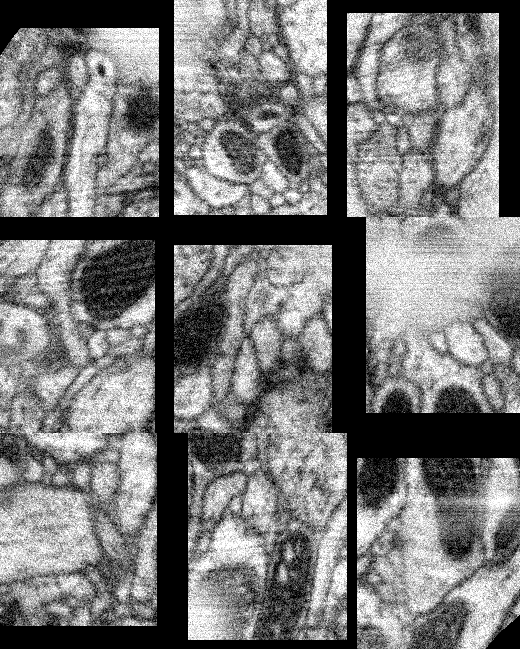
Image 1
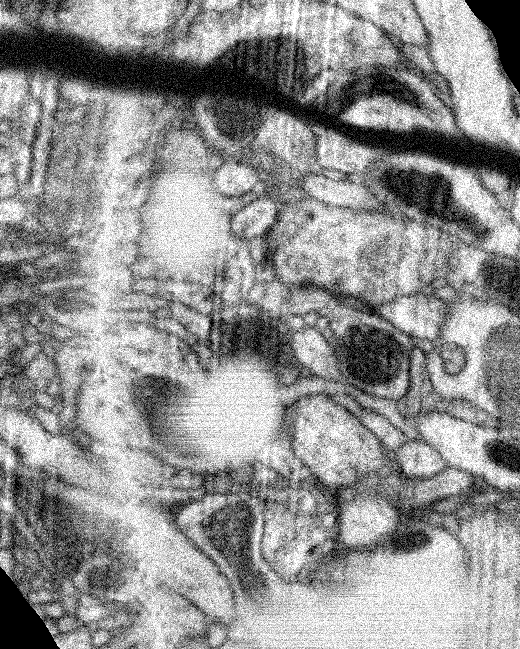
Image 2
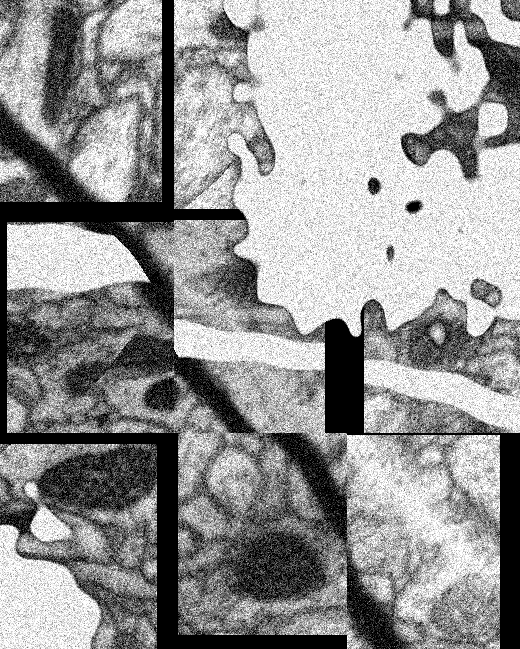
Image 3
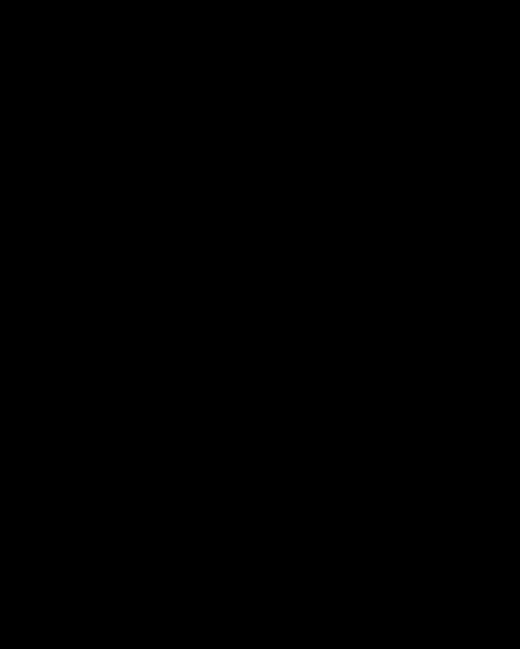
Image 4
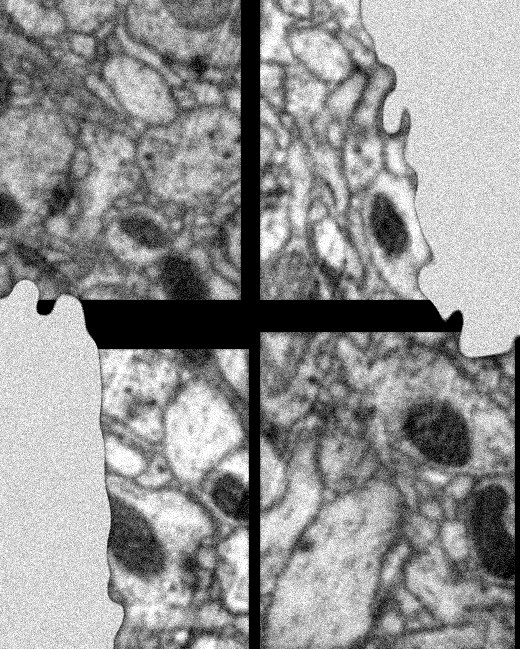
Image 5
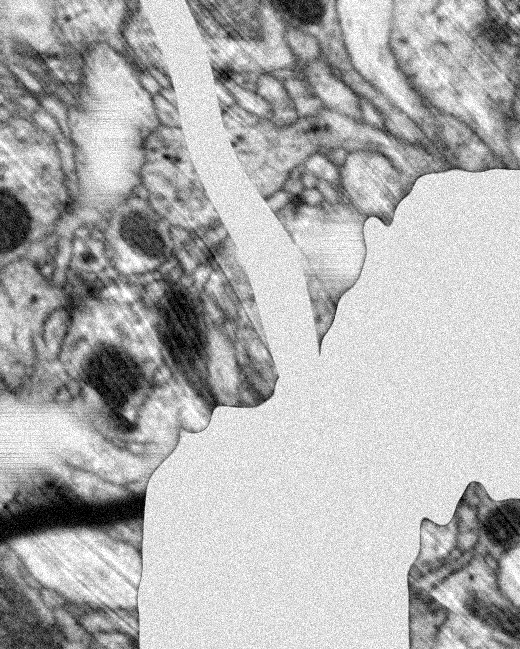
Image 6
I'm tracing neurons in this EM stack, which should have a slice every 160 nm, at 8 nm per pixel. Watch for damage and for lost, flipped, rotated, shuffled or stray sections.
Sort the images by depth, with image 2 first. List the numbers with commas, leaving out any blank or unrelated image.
2, 1, 3, 6, 5

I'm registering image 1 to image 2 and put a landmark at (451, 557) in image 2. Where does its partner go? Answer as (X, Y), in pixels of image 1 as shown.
(13, 498)

